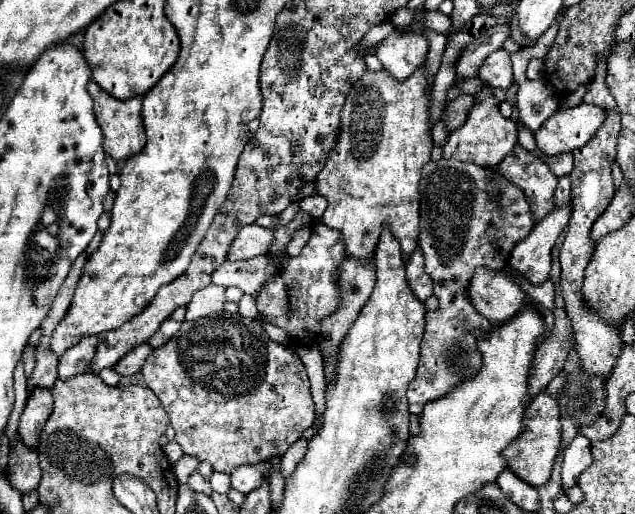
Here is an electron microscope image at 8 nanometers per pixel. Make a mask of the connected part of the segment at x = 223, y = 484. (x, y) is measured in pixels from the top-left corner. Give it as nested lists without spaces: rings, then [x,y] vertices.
[[[214,471],[212,477],[210,477],[210,485],[218,493],[228,493],[230,491],[230,477],[226,473],[216,473]]]

